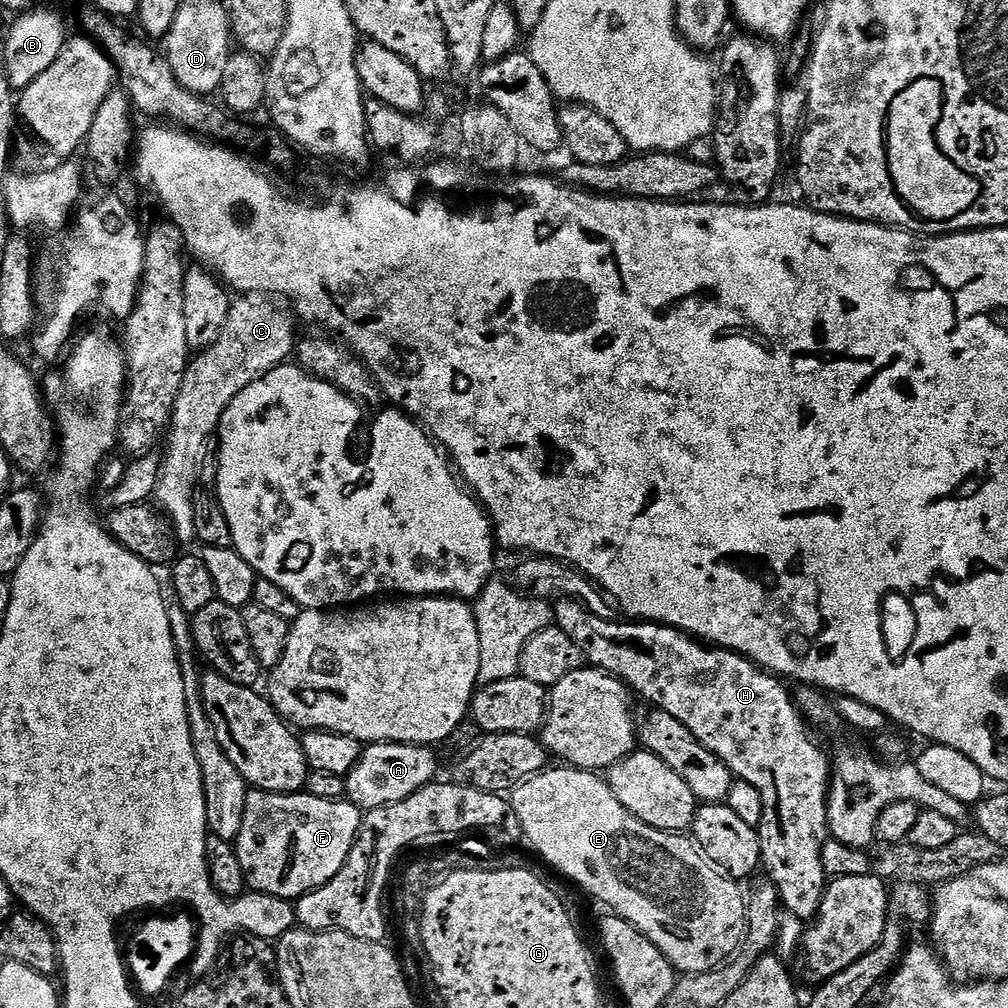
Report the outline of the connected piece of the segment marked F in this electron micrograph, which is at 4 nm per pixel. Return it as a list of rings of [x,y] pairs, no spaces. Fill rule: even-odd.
[[[307,790],[298,792],[249,791],[246,798],[246,814],[242,818],[242,830],[234,841],[236,856],[244,866],[246,884],[253,892],[265,892],[293,902],[320,888],[345,871],[344,863],[356,844],[360,832],[362,810],[351,799],[331,800],[311,796]]]

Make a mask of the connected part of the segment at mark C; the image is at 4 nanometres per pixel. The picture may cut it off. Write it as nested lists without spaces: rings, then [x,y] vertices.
[[[262,292],[237,295],[218,338],[188,361],[172,411],[171,426],[166,436],[169,439],[168,450],[162,454],[160,481],[154,497],[155,503],[166,513],[177,541],[192,540],[198,533],[196,487],[200,484],[200,471],[208,456],[208,439],[217,435],[226,406],[230,406],[230,402],[234,402],[250,382],[285,363],[291,357],[288,355],[297,351],[297,317],[289,309],[288,313],[283,303],[275,302],[280,303]]]

